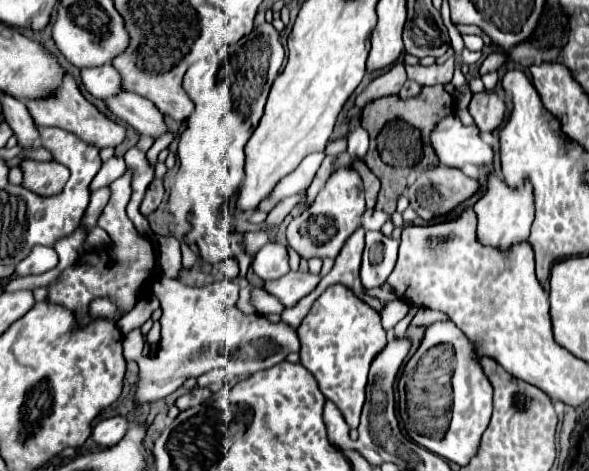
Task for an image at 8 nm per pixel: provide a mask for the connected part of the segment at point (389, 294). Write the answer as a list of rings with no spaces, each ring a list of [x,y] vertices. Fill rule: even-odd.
[[[384,284],[383,286],[377,289],[370,289],[370,290],[367,289],[366,293],[370,296],[377,297],[381,300],[392,301],[397,298],[393,289],[387,284]]]

